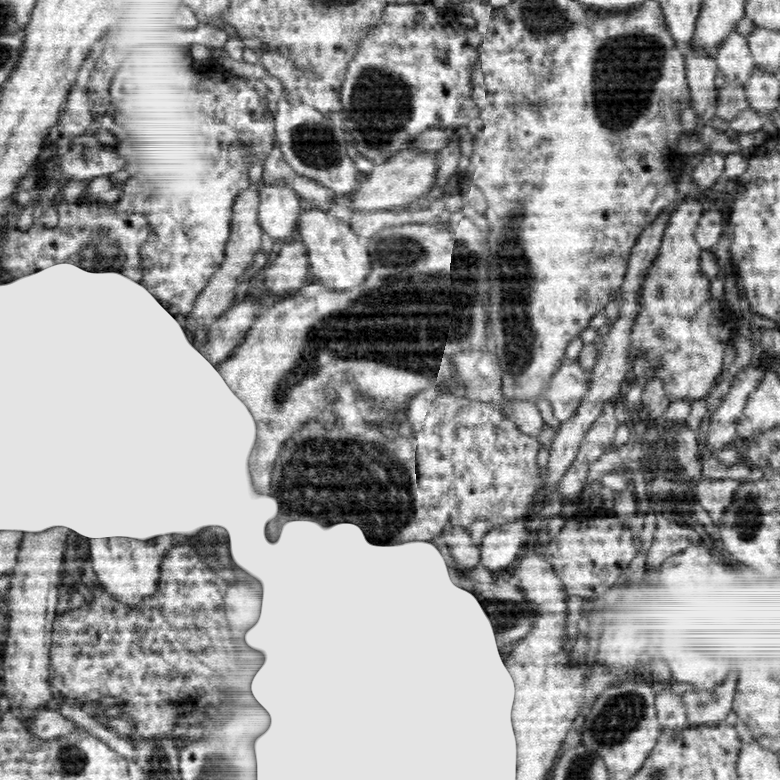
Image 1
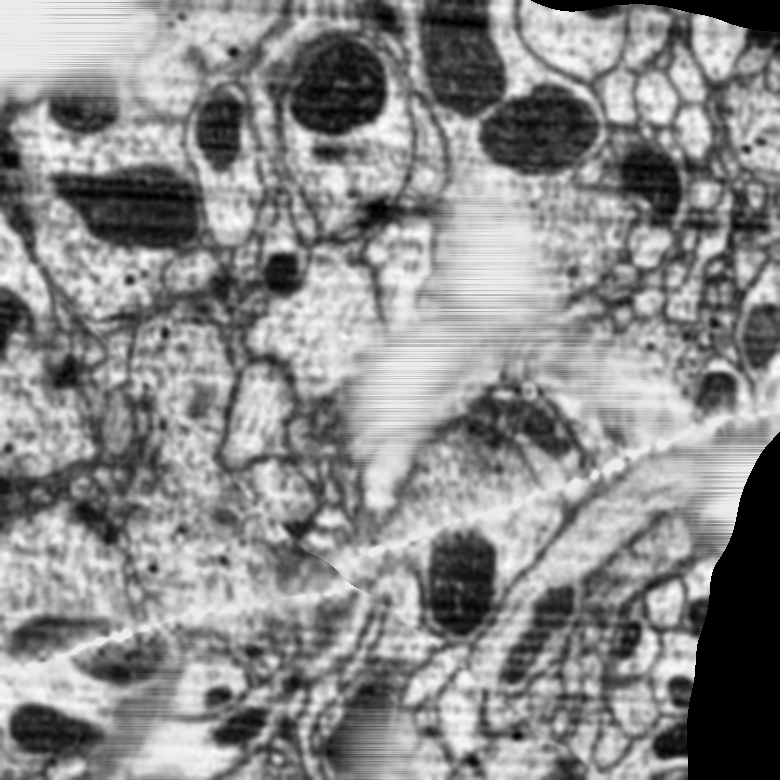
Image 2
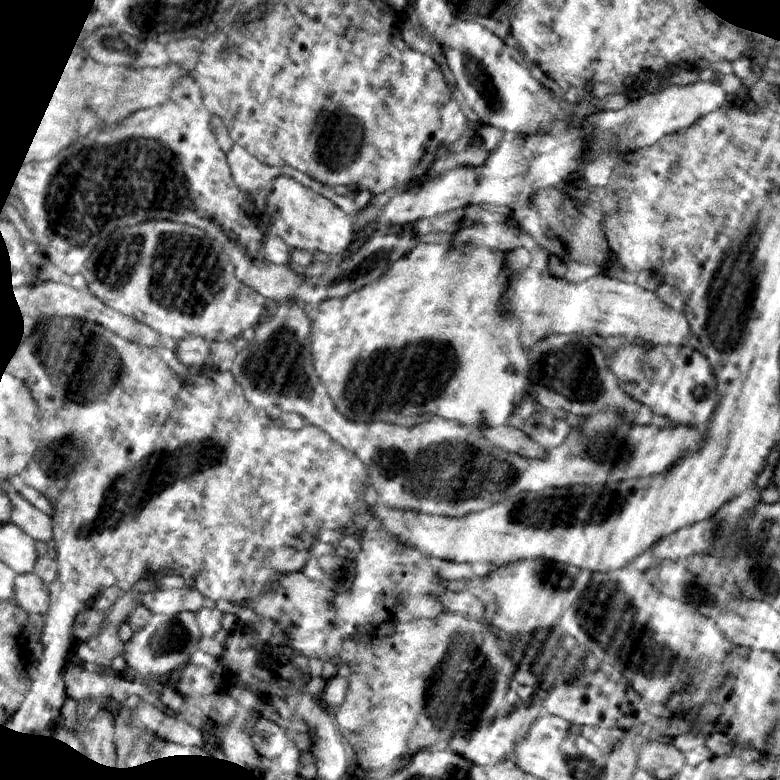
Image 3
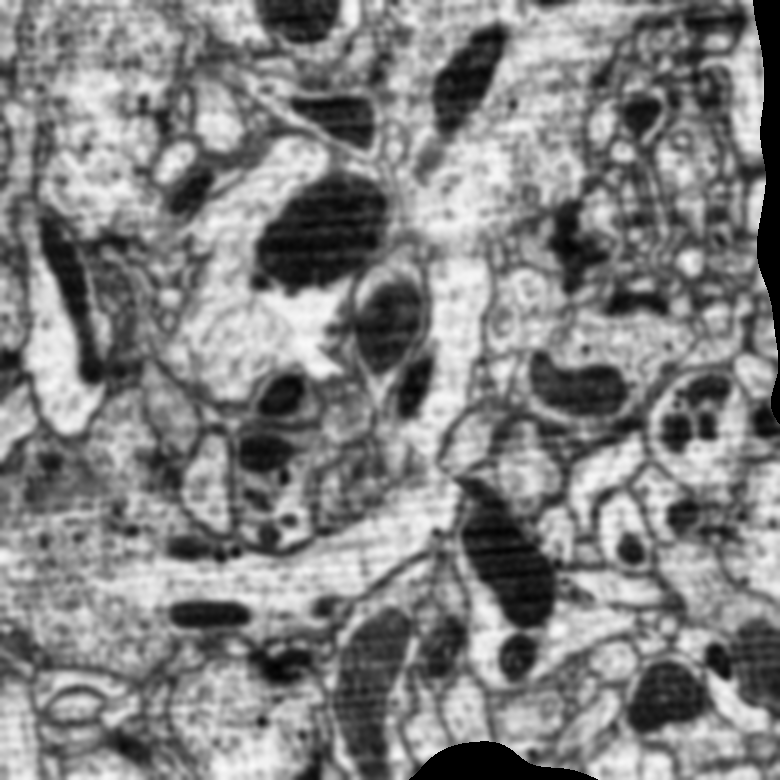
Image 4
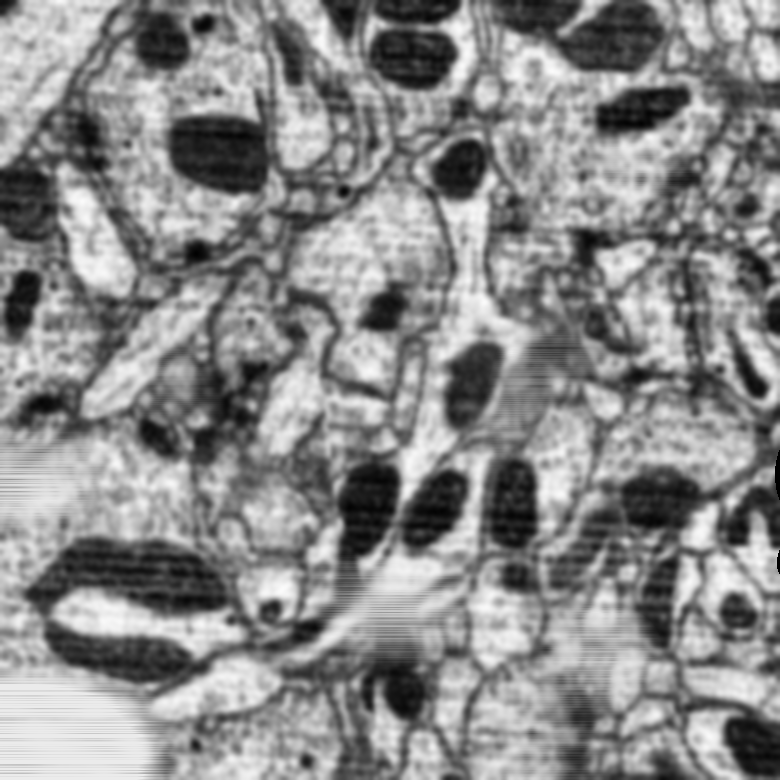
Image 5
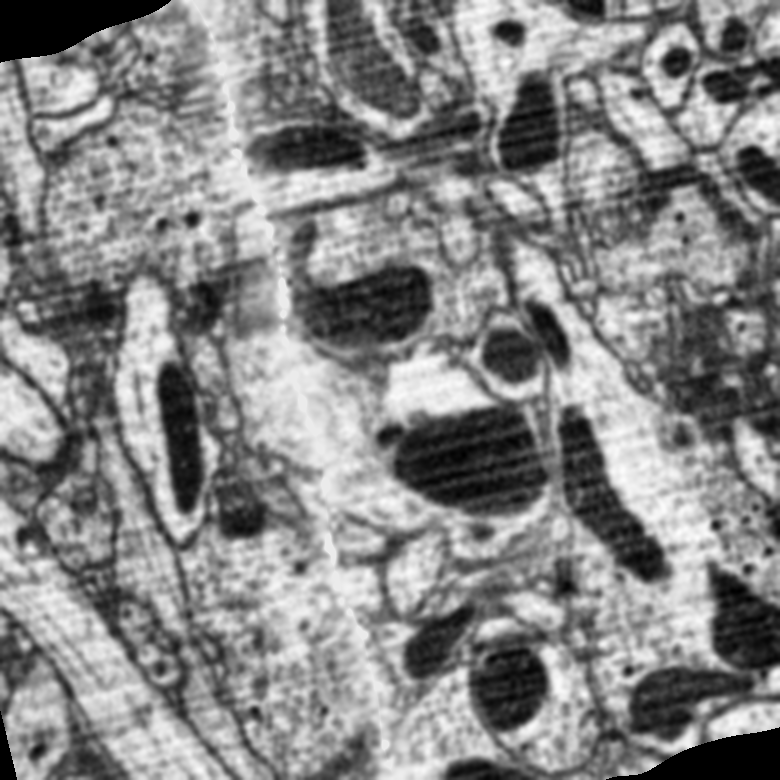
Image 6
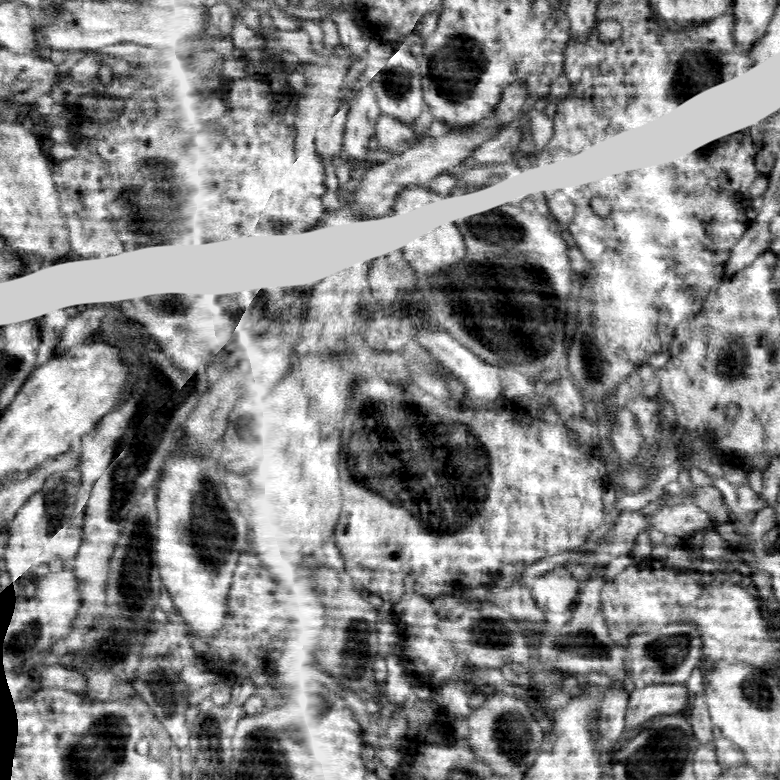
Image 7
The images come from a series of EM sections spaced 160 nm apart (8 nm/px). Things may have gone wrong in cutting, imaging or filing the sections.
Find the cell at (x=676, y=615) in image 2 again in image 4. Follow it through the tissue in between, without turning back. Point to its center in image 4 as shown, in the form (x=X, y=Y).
(x=614, y=465)

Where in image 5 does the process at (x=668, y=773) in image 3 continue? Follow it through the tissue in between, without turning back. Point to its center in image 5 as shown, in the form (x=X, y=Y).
(x=625, y=674)

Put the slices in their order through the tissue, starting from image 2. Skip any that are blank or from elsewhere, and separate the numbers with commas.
2, 5, 3, 4, 6, 1, 7

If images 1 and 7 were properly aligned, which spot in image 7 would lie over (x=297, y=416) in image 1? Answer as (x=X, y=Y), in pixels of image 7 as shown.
(x=371, y=405)

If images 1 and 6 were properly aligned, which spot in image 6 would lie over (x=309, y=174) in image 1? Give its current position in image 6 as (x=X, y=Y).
(x=419, y=634)

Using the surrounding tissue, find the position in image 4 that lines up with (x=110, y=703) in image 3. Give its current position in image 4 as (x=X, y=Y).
(x=731, y=81)

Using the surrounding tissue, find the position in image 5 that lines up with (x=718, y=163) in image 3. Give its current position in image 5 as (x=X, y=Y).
(x=70, y=506)

